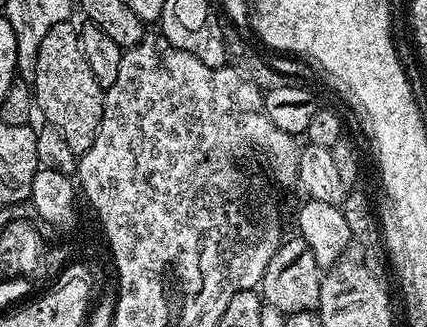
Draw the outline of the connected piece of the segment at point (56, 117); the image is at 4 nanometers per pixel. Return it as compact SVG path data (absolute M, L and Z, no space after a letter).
M67 20L56 24L56 28L48 28L48 36L44 36L36 56L32 89L37 113L43 114L45 121L59 130L72 152L81 156L92 148L92 140L96 140L106 95L96 76L92 76L92 68L88 68L79 27L74 27L72 23Z

